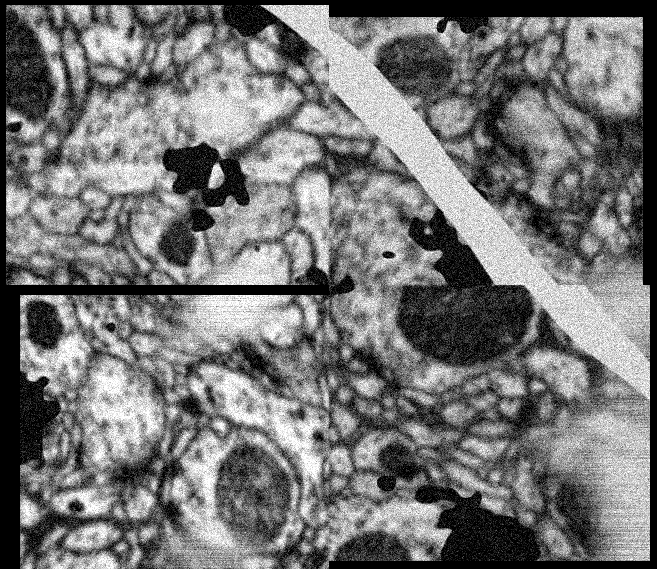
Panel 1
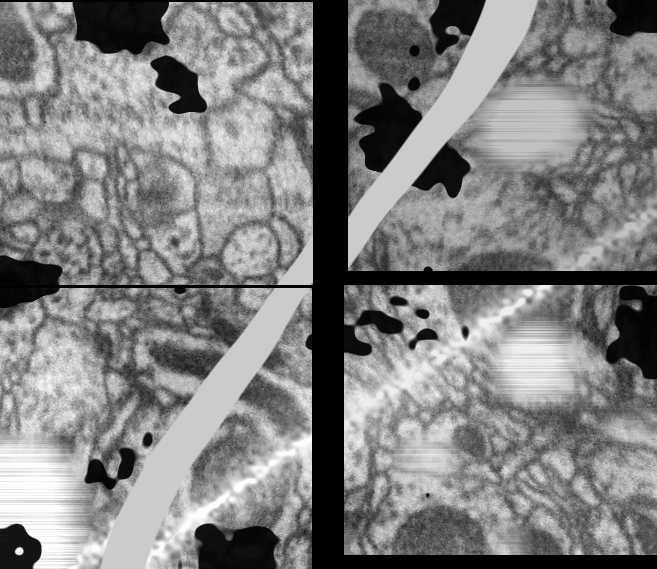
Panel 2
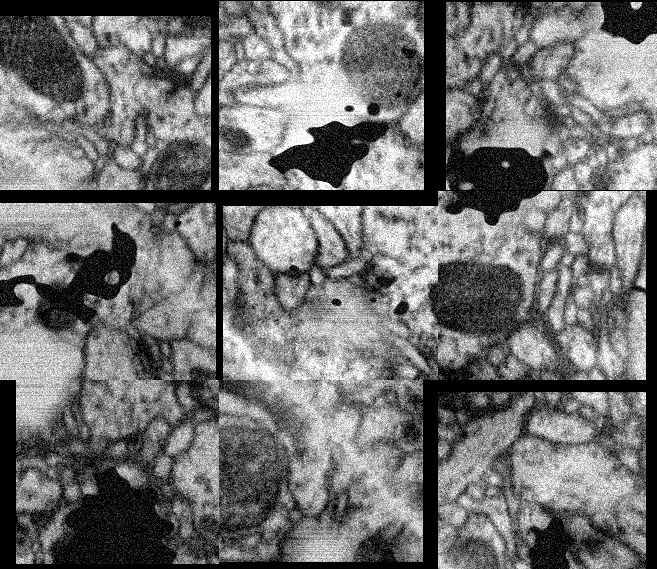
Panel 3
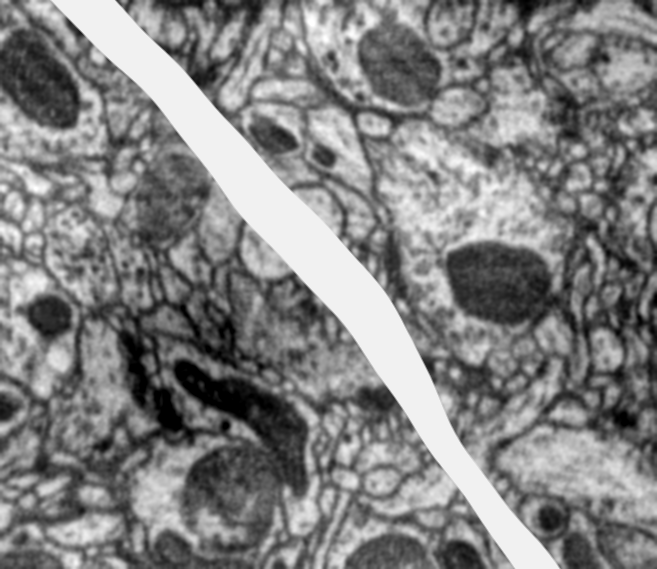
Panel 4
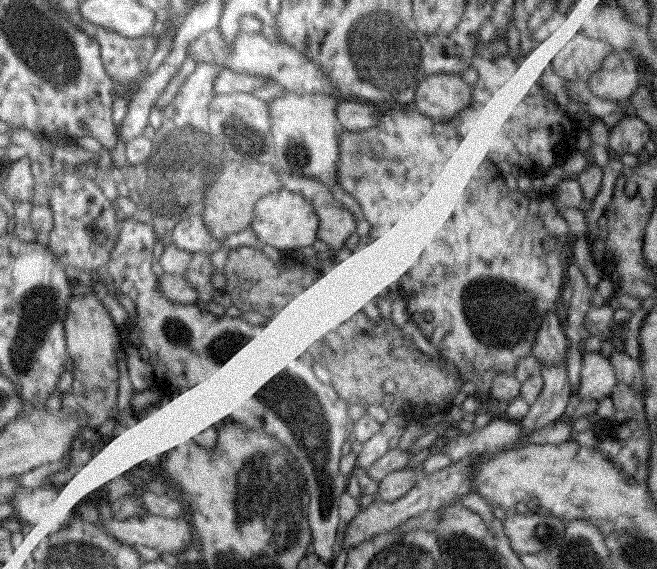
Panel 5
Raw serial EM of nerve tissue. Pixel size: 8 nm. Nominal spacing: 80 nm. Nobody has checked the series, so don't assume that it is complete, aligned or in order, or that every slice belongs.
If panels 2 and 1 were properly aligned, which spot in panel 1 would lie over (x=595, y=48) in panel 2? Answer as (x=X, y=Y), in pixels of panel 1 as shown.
(x=556, y=23)

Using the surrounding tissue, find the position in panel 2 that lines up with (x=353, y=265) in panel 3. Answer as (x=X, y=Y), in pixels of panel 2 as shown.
(x=368, y=257)

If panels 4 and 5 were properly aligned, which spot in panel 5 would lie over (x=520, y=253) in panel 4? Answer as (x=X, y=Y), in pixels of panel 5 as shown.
(x=520, y=281)

